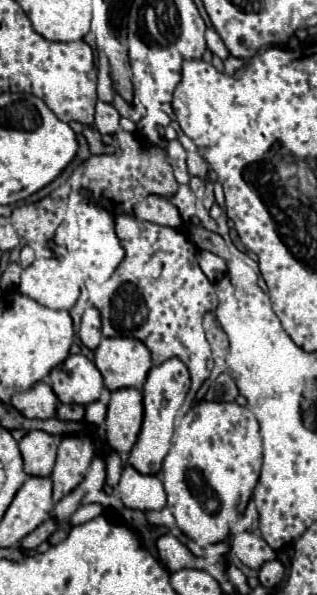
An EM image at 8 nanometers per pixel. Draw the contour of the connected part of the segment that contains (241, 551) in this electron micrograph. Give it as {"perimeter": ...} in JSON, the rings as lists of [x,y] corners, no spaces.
{"perimeter":[[[239,532],[233,534],[233,544],[231,544],[231,552],[249,568],[257,570],[261,568],[265,562],[275,560],[275,550],[269,548],[269,544],[265,540],[261,540],[259,534],[253,532]]]}

